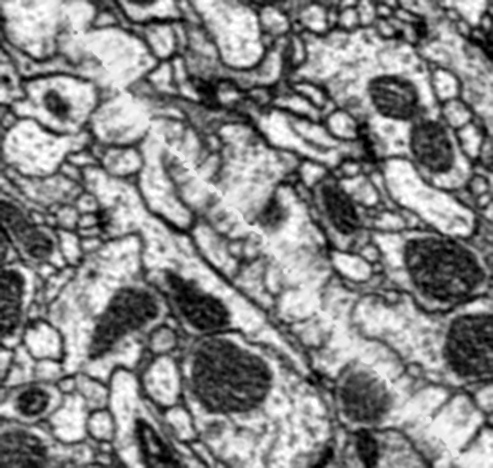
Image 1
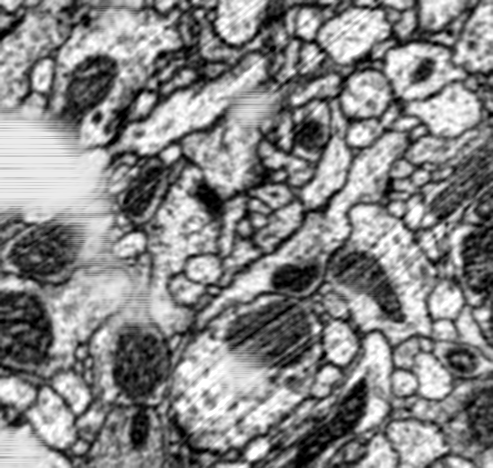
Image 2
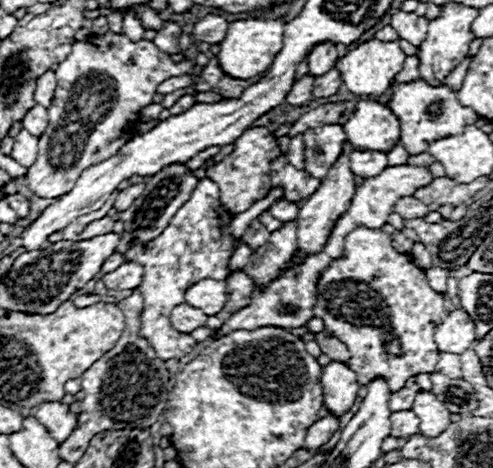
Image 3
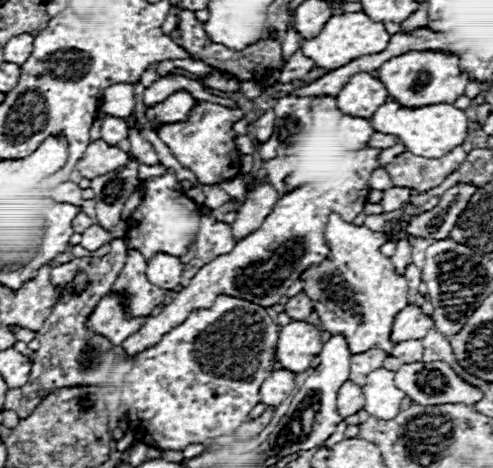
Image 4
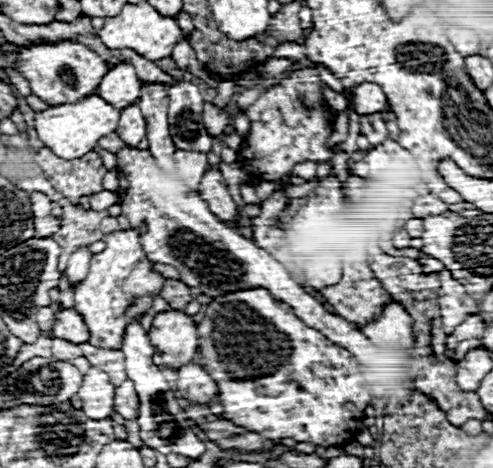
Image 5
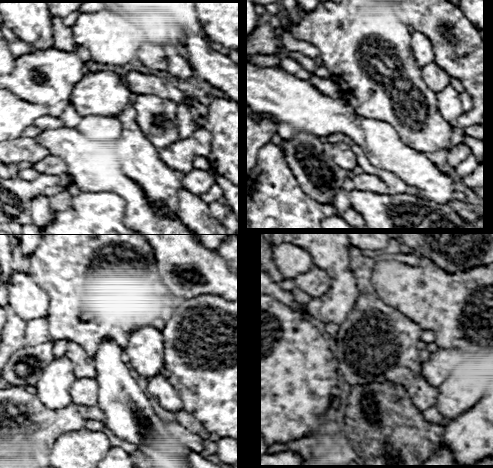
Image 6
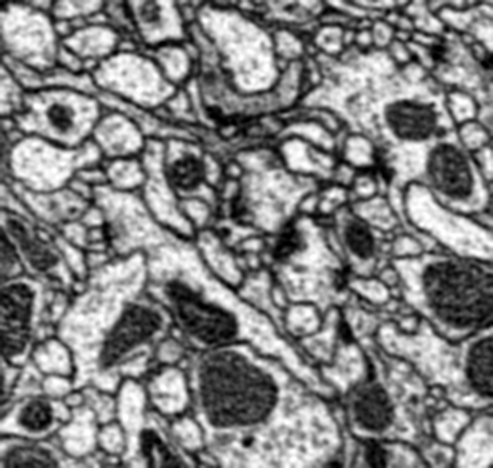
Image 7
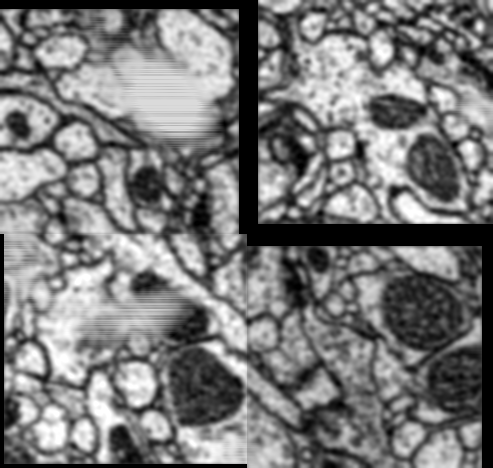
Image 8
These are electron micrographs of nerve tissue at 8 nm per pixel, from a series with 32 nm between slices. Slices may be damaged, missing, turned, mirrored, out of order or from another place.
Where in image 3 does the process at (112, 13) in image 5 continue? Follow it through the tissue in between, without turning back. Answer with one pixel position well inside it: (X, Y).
(407, 25)

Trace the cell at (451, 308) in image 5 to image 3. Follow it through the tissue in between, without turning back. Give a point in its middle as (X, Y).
(16, 359)

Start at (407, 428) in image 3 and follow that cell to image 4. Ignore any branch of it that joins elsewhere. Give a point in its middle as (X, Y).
(349, 401)

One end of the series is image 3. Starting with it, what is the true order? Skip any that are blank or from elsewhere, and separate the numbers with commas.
3, 6, 2, 1, 7, 4, 8, 5

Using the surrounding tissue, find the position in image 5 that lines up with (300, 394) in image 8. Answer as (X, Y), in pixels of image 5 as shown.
(367, 328)

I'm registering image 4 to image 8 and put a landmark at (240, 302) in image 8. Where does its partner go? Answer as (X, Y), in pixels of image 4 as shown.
(201, 256)

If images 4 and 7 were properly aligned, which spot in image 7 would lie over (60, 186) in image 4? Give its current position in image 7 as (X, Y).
(412, 240)

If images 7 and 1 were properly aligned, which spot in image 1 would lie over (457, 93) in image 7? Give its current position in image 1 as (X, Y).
(442, 69)

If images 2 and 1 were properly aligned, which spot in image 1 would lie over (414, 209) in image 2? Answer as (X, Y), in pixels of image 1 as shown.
(71, 247)

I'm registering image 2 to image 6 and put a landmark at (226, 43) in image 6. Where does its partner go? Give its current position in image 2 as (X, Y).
(241, 43)

